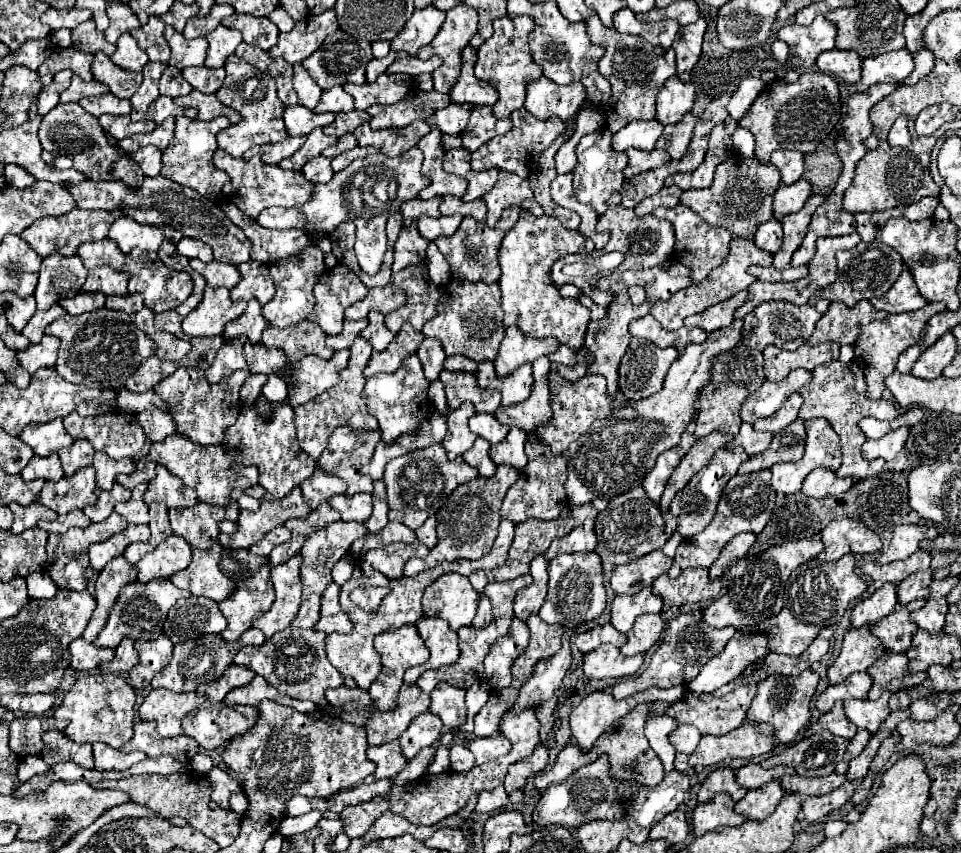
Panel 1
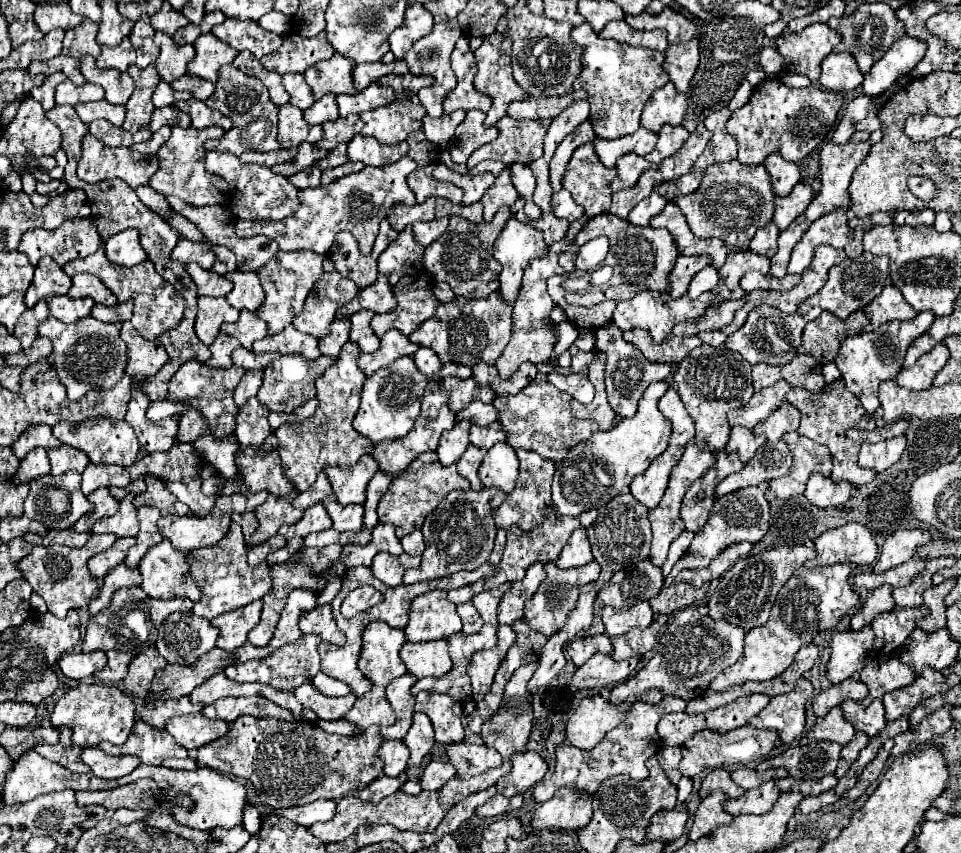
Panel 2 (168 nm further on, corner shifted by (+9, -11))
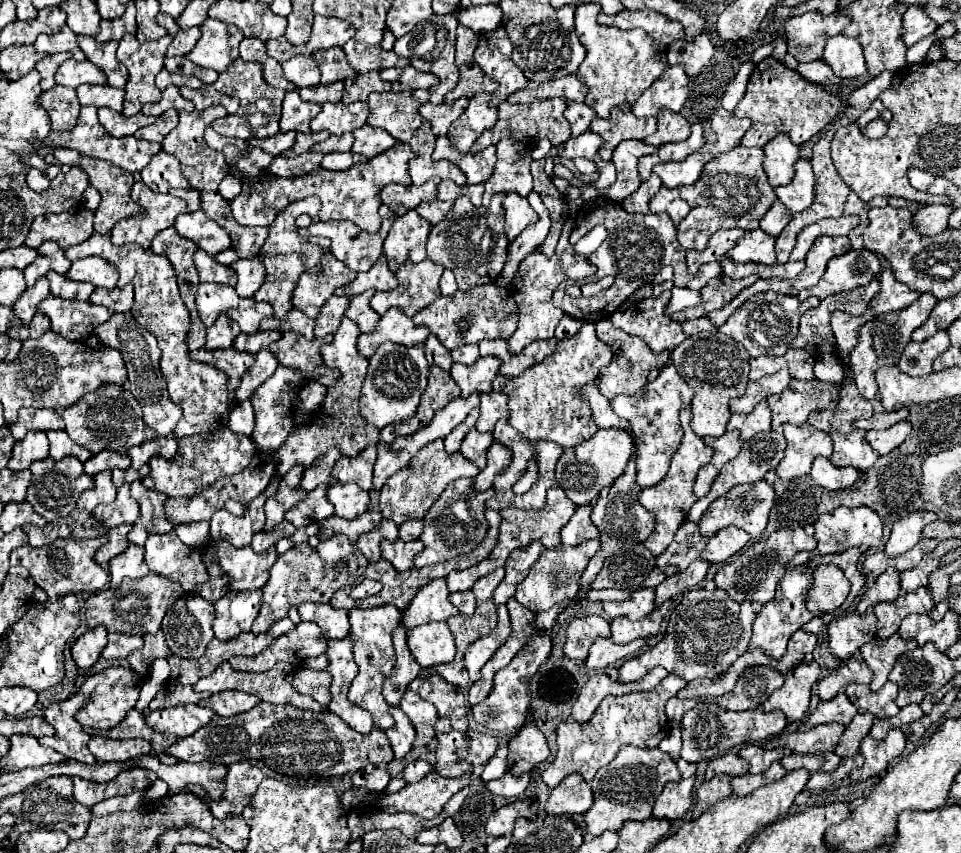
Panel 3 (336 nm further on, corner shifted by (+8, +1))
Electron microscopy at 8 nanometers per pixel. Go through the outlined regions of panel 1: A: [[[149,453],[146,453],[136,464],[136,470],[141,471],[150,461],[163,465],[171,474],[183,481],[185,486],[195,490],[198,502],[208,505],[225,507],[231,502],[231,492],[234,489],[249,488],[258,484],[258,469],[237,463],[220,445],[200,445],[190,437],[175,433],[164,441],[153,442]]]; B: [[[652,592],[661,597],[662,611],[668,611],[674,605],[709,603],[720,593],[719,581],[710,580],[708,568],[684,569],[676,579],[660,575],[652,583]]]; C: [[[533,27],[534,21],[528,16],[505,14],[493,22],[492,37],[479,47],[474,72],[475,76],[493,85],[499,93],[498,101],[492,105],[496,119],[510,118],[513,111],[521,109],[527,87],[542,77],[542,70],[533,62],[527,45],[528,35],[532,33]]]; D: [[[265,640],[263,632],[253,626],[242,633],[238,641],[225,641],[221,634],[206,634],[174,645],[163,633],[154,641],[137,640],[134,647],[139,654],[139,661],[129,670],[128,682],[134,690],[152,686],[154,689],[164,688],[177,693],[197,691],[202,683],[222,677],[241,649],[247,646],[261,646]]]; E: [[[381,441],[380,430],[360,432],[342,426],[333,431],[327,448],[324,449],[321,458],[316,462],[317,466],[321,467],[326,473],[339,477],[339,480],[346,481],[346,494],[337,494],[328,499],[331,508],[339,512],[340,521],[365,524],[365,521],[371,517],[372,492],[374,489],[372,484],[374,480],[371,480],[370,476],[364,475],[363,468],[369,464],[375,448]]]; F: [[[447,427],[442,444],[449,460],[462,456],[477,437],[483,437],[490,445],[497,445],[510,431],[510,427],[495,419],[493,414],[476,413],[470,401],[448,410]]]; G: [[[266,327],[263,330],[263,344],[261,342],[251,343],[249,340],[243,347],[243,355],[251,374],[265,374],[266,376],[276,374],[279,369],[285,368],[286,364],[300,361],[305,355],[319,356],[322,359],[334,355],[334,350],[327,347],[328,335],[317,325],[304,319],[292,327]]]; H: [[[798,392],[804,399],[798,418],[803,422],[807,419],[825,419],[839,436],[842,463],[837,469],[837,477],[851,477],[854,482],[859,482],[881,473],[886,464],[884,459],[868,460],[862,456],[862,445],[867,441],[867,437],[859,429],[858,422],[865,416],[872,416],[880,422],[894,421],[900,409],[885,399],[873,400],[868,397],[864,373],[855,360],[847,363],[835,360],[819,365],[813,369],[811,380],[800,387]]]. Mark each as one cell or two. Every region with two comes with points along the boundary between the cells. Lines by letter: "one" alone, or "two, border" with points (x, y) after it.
A: one
B: one
C: one
D: two, border (174, 645), (168, 663), (152, 677), (151, 685)
E: two, border (346, 493), (348, 496), (362, 491), (371, 494)
F: two, border (476, 413), (468, 419), (468, 426), (478, 436)
G: two, border (261, 344), (279, 348), (289, 362)
H: one

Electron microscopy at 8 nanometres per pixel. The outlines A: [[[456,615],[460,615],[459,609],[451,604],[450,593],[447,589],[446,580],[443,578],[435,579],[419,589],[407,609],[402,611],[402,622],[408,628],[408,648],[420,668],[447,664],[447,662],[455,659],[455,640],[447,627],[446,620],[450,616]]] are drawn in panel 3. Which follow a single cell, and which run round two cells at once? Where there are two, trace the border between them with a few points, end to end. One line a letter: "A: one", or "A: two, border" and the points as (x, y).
A: two, border (445, 621), (428, 622), (408, 629)

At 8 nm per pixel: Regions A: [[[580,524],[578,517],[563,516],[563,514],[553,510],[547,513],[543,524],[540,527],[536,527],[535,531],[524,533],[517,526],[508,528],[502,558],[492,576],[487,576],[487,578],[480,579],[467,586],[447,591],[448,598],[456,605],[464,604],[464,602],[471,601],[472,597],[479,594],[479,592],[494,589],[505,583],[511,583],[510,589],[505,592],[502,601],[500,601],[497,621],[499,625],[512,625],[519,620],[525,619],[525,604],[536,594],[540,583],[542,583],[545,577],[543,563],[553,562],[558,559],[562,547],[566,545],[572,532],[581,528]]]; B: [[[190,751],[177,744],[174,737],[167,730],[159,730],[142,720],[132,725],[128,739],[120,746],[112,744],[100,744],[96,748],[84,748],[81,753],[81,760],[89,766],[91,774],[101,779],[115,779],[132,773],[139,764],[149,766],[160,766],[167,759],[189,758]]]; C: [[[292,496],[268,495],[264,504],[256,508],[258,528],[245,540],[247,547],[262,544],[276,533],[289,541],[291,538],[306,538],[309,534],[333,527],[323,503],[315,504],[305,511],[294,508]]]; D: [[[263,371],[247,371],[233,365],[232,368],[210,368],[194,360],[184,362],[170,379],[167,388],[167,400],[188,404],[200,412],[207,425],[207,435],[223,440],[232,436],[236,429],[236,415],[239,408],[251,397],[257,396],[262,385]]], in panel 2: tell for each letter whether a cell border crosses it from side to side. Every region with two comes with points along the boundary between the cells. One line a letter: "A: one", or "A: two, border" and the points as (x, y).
A: two, border (542, 563), (534, 561), (525, 570), (522, 579), (511, 583)
B: two, border (98, 747), (112, 755), (135, 755), (141, 762)
C: two, border (303, 511), (295, 523), (284, 524), (277, 533)
D: two, border (247, 371), (233, 389), (233, 402), (238, 408)

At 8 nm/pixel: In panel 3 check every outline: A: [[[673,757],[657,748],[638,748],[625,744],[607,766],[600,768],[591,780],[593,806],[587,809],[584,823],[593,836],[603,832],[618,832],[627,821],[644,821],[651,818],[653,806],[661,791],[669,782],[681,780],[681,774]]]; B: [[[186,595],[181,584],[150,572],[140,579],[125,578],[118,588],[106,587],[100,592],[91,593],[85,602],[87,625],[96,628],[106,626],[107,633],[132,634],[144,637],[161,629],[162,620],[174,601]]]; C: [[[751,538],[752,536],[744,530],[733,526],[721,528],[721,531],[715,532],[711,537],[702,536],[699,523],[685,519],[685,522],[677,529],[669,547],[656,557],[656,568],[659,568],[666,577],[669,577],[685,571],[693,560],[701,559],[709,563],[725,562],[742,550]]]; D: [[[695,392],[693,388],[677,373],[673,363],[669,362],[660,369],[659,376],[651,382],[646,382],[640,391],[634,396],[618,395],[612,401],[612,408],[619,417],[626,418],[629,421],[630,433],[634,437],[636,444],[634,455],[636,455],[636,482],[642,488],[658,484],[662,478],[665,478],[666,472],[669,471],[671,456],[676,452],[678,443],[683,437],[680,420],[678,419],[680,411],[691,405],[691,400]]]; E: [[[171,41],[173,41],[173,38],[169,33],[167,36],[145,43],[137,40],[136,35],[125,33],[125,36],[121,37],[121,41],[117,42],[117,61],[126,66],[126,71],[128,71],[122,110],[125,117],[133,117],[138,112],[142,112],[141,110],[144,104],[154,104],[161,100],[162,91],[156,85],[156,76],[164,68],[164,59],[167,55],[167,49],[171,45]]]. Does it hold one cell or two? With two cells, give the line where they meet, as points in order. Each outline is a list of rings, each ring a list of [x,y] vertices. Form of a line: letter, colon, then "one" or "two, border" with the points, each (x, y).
A: one
B: one
C: one
D: one
E: one

